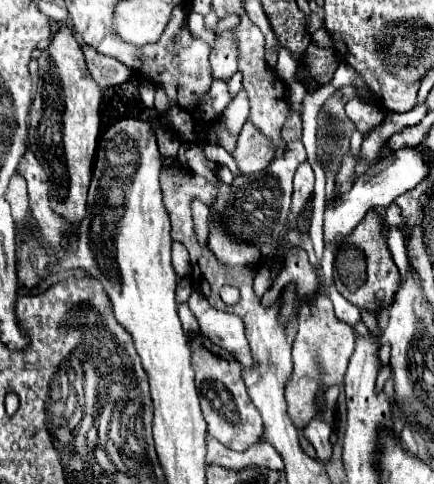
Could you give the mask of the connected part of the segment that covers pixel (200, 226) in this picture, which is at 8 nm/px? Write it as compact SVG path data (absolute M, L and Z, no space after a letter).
M194 199L192 215L194 215L194 233L198 235L198 243L206 245L208 243L208 215L210 215L210 211L204 203L198 203L198 199Z

